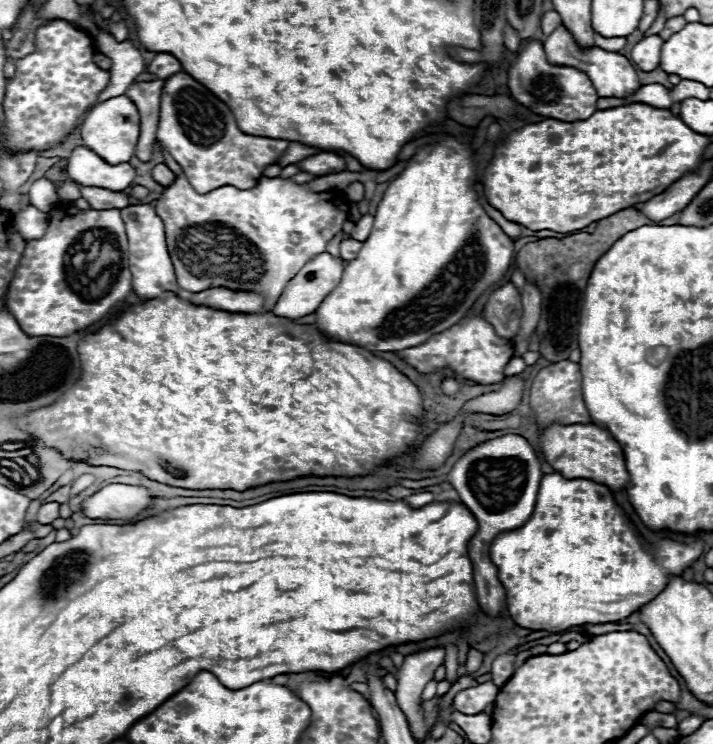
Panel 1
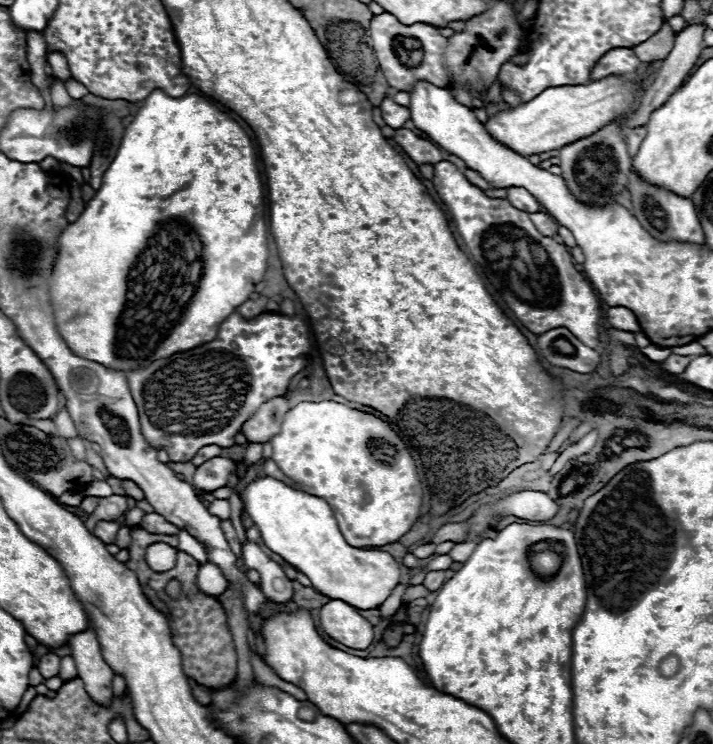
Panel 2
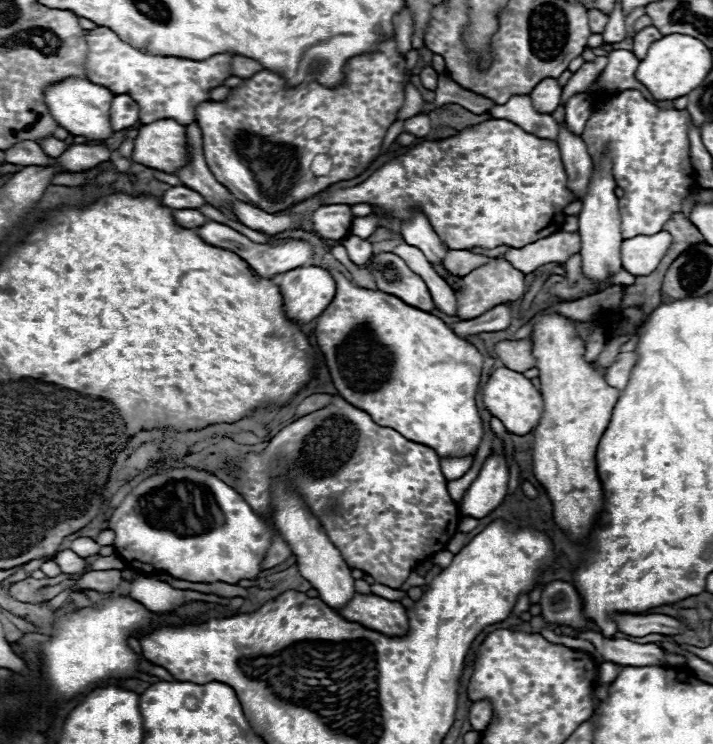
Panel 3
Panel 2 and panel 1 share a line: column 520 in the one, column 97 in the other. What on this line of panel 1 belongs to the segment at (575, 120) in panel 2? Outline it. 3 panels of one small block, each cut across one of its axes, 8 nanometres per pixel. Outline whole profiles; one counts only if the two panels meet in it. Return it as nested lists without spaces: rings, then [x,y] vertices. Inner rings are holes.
[[[116,96],[110,100],[104,100],[96,104],[84,118],[80,126],[80,134],[84,140],[84,146],[94,150],[100,158],[104,158],[110,164],[128,162],[134,154],[136,142],[138,142],[138,130],[140,130],[140,118],[134,102],[128,96]]]

